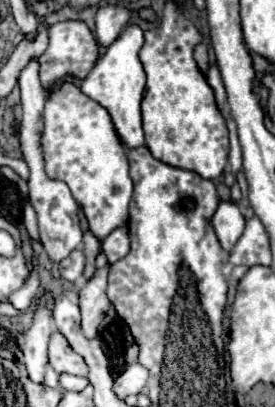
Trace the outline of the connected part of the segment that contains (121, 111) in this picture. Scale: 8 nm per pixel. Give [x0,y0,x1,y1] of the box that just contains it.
[80,23,146,147]

